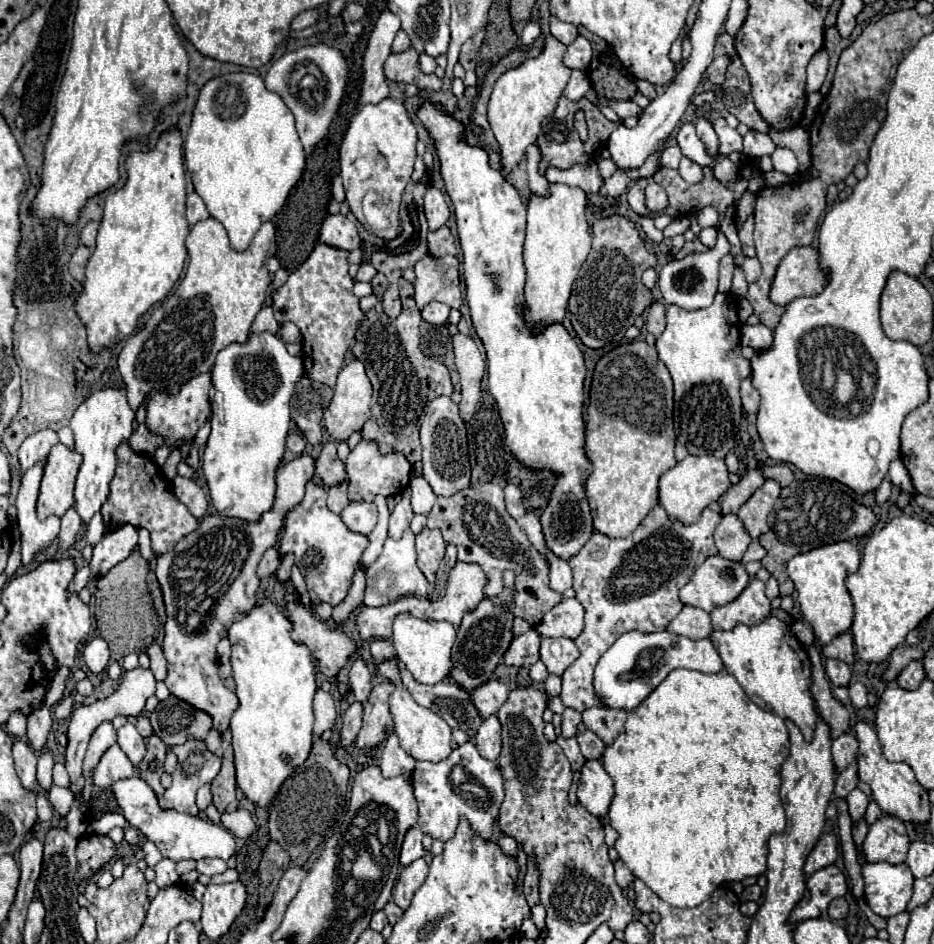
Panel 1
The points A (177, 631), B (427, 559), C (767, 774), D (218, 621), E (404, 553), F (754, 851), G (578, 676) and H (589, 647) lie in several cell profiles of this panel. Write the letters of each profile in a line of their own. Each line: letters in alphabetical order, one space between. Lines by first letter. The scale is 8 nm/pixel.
A D
B
C F
E
G H

